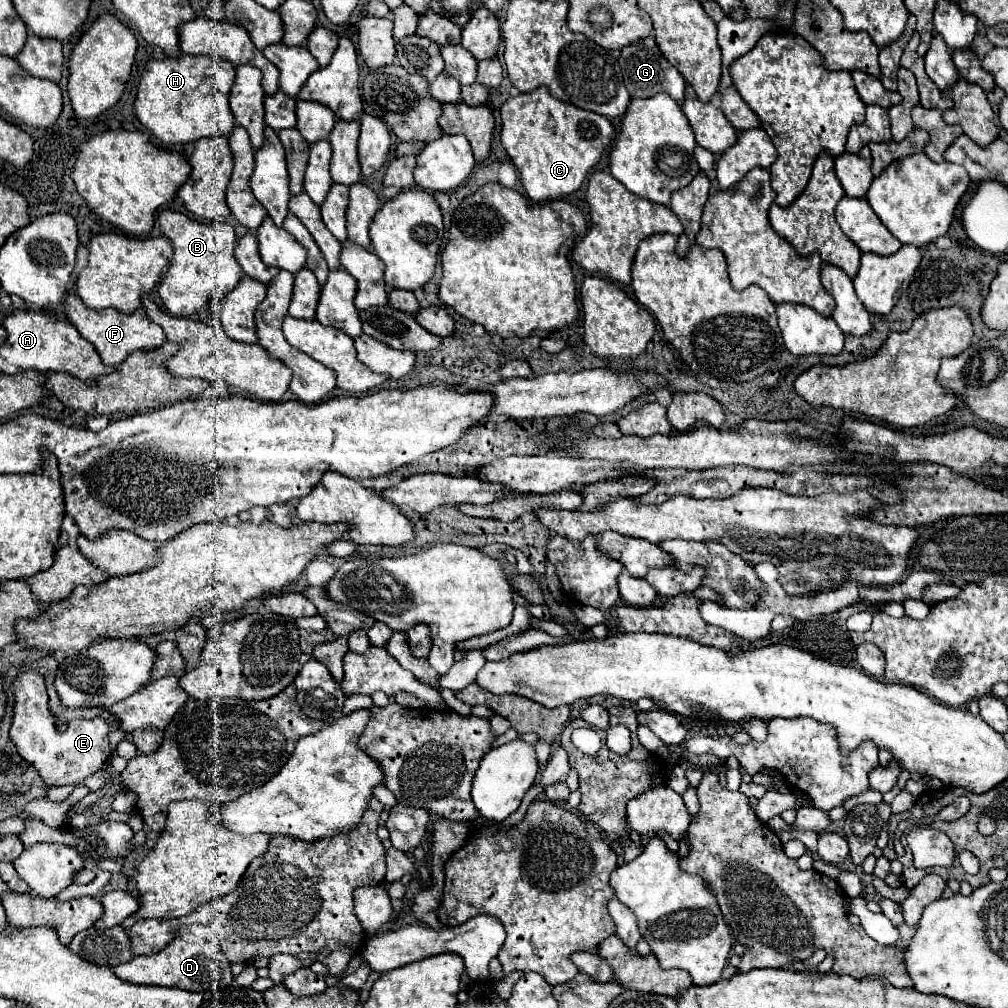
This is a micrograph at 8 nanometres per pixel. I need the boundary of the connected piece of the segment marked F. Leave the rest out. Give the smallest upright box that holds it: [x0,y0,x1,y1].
[65,293,167,365]

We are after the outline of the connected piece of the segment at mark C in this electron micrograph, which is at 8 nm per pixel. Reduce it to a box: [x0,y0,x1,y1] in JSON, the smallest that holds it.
[501,87,615,203]

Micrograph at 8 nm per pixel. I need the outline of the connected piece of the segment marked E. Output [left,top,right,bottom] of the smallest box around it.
[9,669,111,785]

